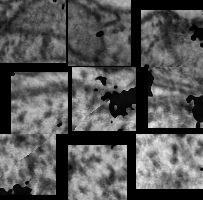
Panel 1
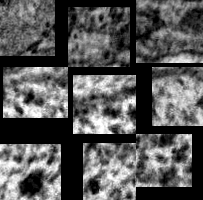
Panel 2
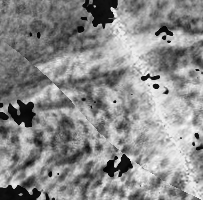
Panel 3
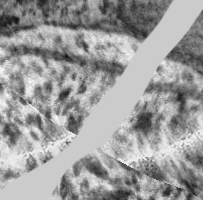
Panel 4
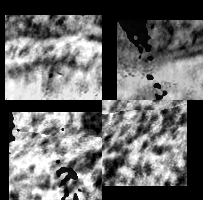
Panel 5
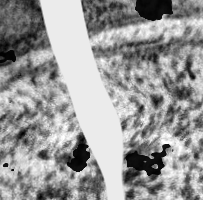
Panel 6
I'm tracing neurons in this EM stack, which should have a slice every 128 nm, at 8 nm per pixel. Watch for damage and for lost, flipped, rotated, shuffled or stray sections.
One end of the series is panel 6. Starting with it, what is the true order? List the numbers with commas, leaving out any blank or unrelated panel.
6, 5, 4, 3, 2, 1

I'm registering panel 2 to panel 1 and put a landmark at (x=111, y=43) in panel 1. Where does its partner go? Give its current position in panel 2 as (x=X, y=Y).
(x=89, y=56)

